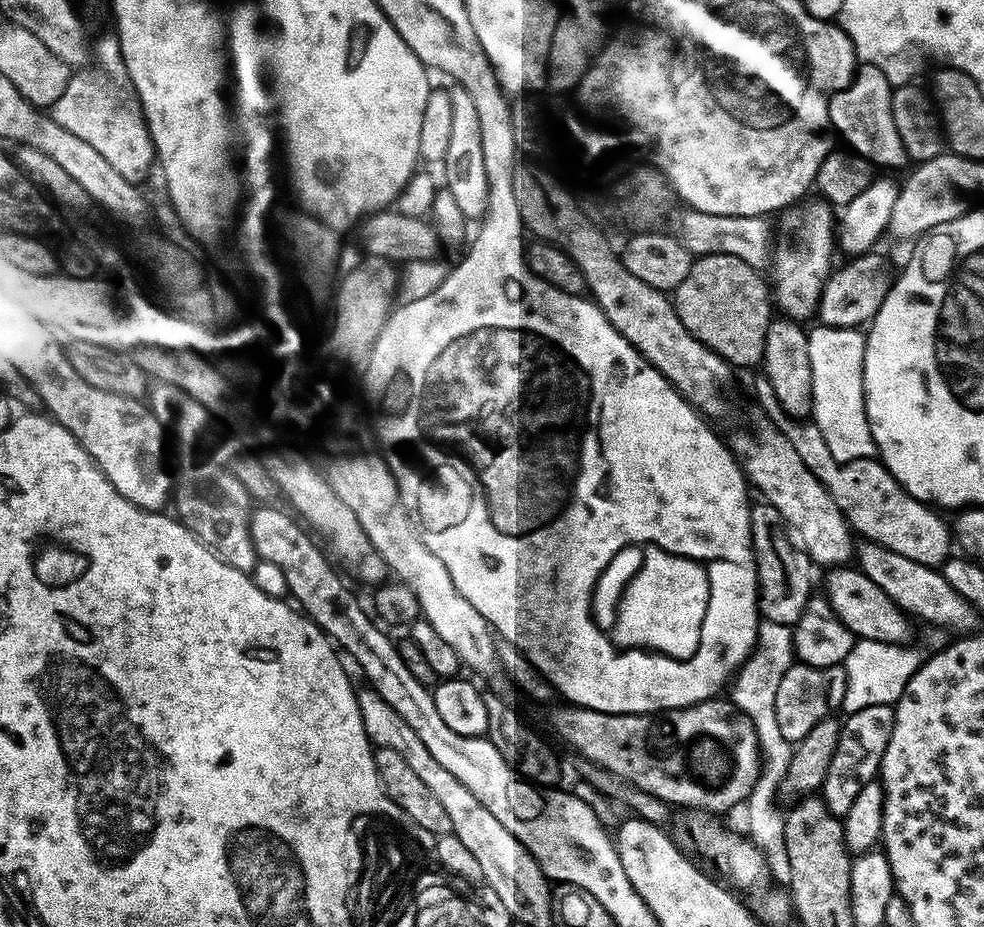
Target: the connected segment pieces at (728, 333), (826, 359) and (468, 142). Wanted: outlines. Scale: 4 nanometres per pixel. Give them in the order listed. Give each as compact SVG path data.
M710 254L693 259L690 274L682 278L674 293L676 313L682 326L736 370L752 368L755 364L757 367L764 359L766 334L774 319L774 300L769 285L766 280L764 285L760 276L763 275L742 262L742 258Z
M829 328L821 336L809 335L810 370L812 371L811 419L822 430L830 454L837 464L852 460L871 460L877 455L874 434L868 425L864 401L864 342L863 331L856 328Z
M459 86L450 91L450 106L453 112L453 134L446 150L446 158L442 165L446 191L454 194L454 202L458 202L458 210L462 210L465 218L483 217L488 208L488 183L486 182L486 166L482 166L482 126L478 123L478 110L466 90Z

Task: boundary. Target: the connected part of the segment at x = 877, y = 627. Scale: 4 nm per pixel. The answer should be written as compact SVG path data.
M832 566L824 576L823 595L827 596L834 614L852 632L853 636L862 640L886 642L887 644L907 645L912 636L912 624L907 612L901 610L886 590L870 582L866 574L856 566Z

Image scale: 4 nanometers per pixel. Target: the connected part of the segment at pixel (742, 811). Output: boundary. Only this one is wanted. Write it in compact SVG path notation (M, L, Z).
M765 619L761 621L756 635L756 644L748 660L733 679L732 687L734 688L730 693L732 703L750 718L755 728L760 748L761 767L754 790L746 800L735 803L724 814L724 821L728 828L740 836L747 837L758 846L767 860L769 871L772 872L776 871L777 867L783 869L788 861L785 850L784 816L776 811L778 806L774 798L776 794L779 795L785 772L789 768L793 745L791 741L783 737L782 730L779 729L774 703L783 675L796 660L792 629L791 625L784 623L770 622Z

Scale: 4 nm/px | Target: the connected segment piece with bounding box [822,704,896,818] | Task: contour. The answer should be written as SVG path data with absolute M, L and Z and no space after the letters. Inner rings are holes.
M890 704L882 706L866 706L857 712L848 712L840 725L838 746L834 750L834 758L830 758L830 770L826 770L822 799L839 817L844 817L854 803L854 798L862 791L862 786L873 783L877 779L882 762L882 754L886 754L886 746L890 742L890 734L894 730L895 707Z

